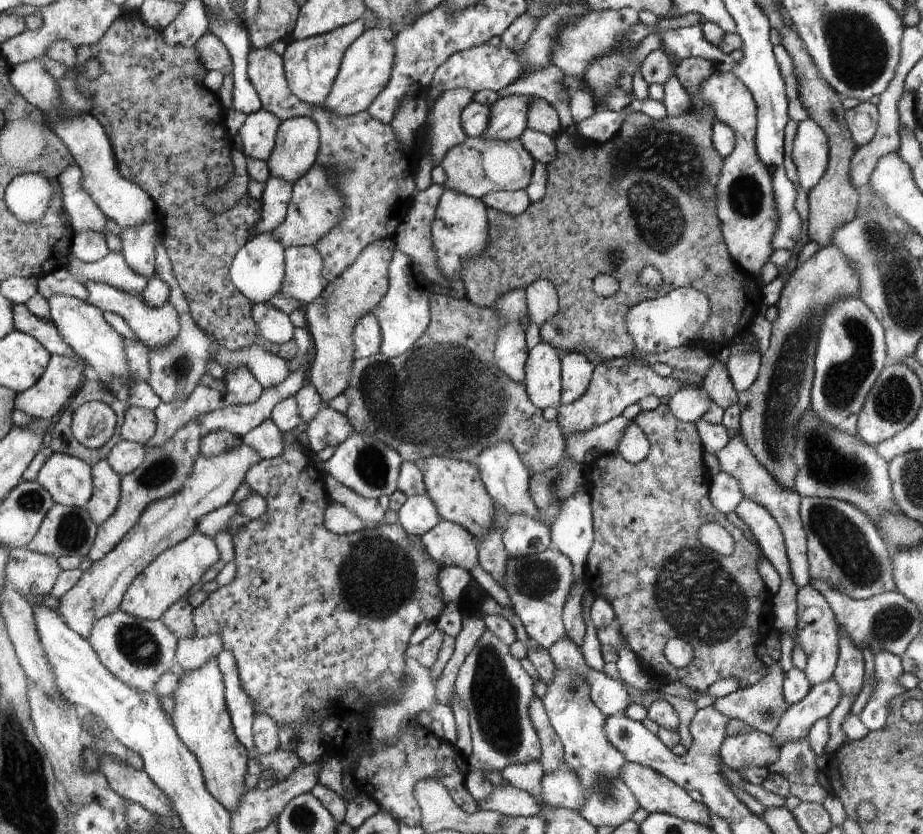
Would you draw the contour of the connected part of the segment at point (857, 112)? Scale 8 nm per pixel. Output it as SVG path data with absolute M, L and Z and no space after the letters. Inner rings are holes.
M862 102L858 106L845 110L845 118L850 136L858 148L867 145L875 135L880 120L877 105Z

